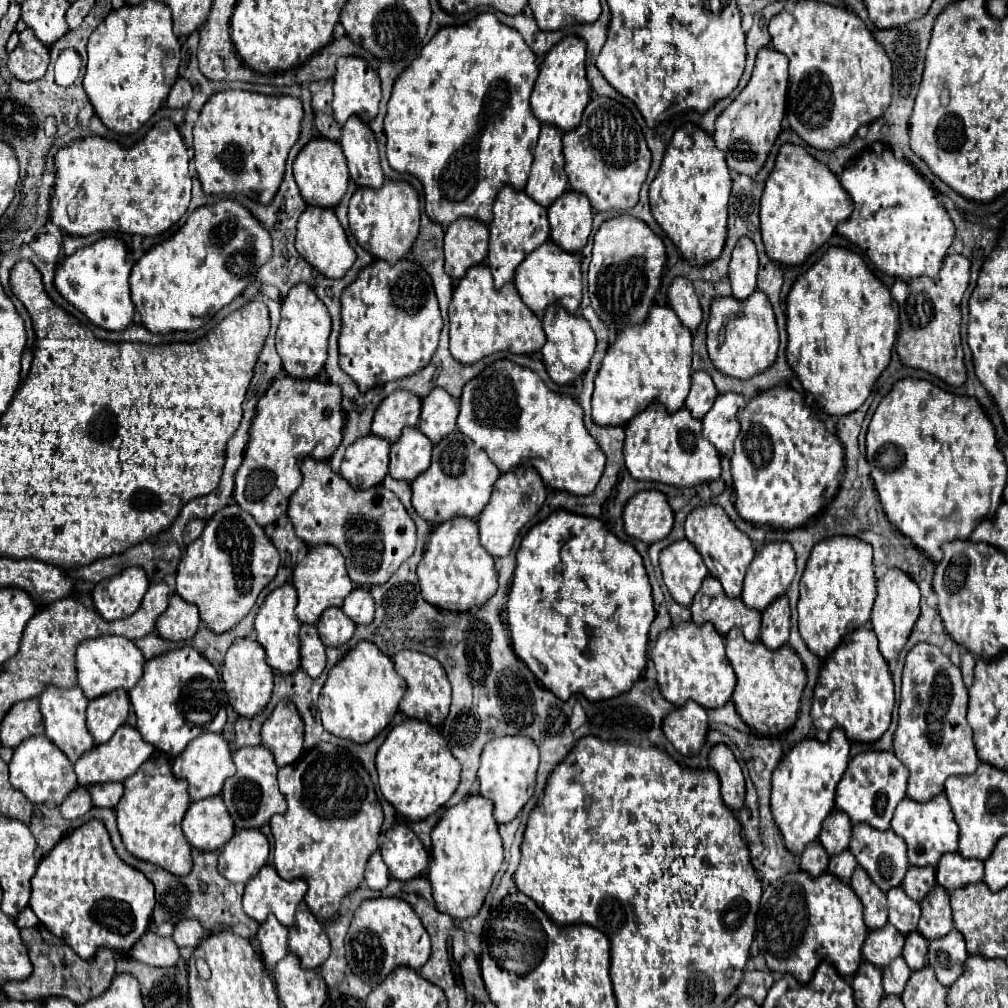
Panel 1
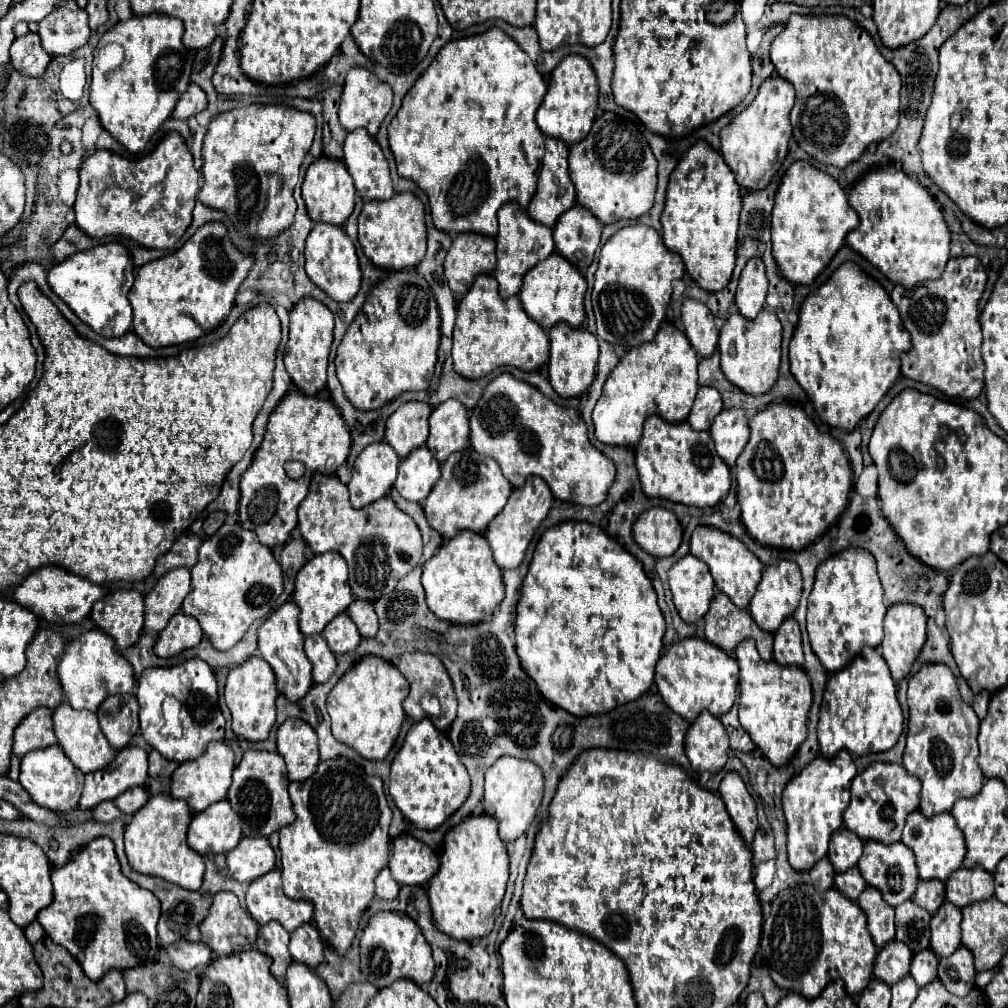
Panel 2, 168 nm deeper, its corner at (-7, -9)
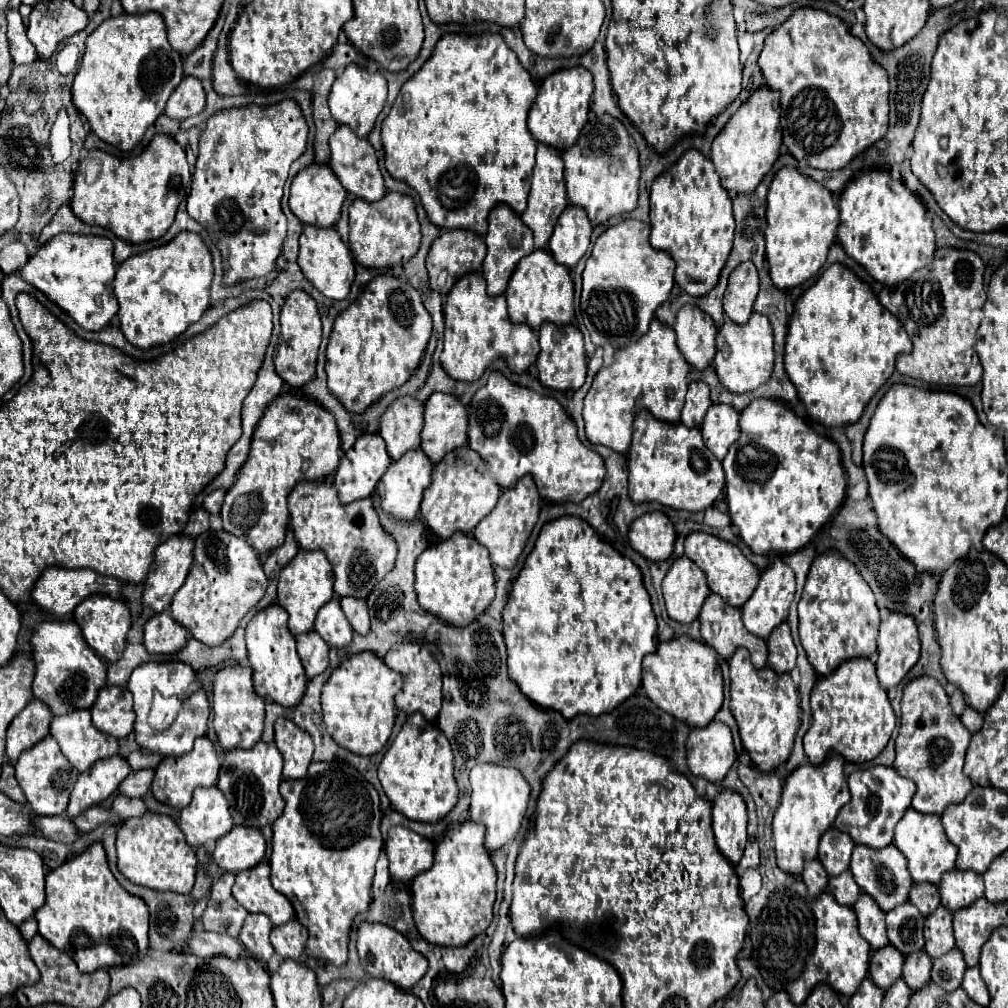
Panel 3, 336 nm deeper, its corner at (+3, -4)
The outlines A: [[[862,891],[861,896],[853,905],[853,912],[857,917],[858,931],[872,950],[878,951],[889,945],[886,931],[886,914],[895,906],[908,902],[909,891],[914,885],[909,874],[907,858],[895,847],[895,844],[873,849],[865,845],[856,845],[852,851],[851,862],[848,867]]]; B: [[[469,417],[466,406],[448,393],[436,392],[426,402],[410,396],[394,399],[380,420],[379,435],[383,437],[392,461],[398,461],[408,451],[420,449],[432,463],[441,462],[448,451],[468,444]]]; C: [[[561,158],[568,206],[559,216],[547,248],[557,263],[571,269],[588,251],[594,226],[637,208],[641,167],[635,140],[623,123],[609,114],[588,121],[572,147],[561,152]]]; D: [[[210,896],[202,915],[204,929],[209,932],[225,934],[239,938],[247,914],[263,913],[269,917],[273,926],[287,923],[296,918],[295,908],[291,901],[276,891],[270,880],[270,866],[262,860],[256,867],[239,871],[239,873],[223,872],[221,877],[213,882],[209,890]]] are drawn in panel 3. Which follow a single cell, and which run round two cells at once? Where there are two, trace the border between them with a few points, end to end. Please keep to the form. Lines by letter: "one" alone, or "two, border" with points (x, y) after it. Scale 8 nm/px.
A: two, border (862, 893), (866, 892), (885, 914)
B: two, border (424, 402), (423, 425), (419, 433), (420, 447)
C: two, border (568, 204), (579, 206), (586, 213), (593, 226)
D: two, border (236, 874), (231, 887), (231, 893), (248, 913)

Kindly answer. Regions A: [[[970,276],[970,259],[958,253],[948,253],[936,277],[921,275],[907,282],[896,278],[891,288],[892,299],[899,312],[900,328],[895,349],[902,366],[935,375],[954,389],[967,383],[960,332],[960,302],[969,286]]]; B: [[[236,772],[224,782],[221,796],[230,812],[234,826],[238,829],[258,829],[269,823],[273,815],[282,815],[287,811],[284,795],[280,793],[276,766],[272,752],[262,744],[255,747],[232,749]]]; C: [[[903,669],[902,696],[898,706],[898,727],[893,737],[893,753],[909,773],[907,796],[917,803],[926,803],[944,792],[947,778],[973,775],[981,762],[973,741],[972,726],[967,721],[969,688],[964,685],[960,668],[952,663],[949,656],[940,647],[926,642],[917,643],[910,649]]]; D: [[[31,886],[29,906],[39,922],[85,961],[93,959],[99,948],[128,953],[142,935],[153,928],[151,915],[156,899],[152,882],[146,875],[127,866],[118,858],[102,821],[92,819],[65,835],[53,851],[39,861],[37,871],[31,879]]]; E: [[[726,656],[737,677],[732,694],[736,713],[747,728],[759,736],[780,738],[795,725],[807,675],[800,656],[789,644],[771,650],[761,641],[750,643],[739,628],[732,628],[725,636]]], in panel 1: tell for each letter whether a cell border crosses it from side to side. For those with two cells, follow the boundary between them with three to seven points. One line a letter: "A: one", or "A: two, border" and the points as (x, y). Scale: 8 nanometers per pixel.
A: one
B: one
C: one
D: one
E: one

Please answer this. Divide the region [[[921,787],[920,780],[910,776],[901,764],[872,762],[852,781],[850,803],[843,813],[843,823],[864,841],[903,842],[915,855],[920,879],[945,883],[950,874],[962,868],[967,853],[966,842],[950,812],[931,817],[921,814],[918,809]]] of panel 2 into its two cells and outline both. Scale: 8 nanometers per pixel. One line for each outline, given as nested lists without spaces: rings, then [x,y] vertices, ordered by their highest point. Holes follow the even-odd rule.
[[[872,762],[852,781],[850,803],[843,813],[843,823],[864,841],[900,842],[907,816],[919,807],[921,787],[920,780],[910,776],[901,764]]]
[[[919,809],[913,810],[906,818],[901,842],[913,851],[918,874],[922,880],[936,879],[945,883],[950,874],[953,874],[958,868],[962,868],[963,859],[967,853],[962,830],[956,826],[950,812],[928,817],[921,814]]]

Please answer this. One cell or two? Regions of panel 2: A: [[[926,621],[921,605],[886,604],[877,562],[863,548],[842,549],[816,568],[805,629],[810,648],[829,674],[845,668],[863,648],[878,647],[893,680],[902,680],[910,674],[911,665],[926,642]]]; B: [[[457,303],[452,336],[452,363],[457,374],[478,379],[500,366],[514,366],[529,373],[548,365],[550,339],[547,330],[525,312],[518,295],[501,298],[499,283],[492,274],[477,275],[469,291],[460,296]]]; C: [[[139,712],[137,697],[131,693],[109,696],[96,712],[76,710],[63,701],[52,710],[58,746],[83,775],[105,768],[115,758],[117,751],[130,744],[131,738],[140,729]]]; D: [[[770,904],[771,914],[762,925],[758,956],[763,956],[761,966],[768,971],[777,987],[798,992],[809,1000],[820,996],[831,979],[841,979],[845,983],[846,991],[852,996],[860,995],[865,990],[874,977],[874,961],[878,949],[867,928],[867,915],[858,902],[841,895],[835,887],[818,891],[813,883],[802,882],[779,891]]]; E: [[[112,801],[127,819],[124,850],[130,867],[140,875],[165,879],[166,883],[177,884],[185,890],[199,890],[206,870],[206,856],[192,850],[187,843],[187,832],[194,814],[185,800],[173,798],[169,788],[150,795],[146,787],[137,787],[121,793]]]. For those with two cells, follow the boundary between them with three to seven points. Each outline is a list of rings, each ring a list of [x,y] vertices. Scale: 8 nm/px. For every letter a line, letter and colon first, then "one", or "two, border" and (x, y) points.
A: two, border (888, 605), (883, 616), (883, 637), (879, 647)
B: one
C: two, border (96, 712), (98, 726), (102, 734), (116, 751)
D: one
E: two, border (149, 794), (144, 804), (126, 818)

